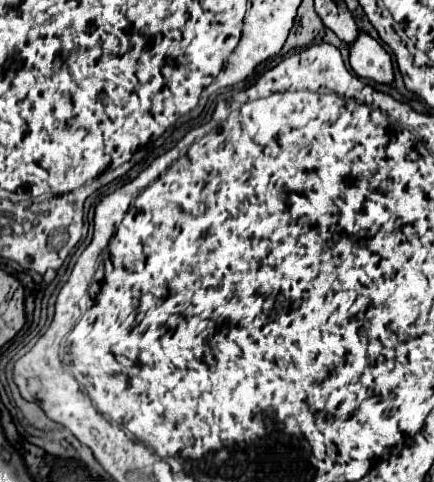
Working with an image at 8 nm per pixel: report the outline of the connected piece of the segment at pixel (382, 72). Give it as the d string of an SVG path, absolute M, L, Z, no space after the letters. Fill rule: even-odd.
M359 31L357 39L347 45L351 69L375 83L393 83L393 67L389 53L367 33Z

